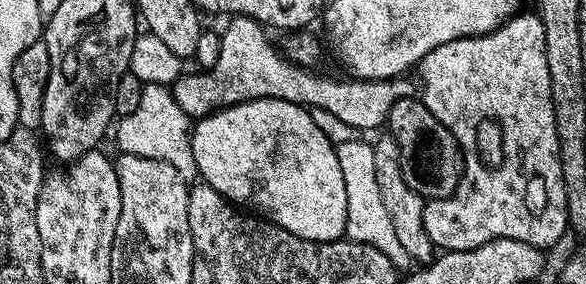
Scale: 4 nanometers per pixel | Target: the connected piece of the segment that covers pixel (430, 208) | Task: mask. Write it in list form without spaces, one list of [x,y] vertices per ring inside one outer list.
[[[516,16],[509,22],[493,30],[491,34],[483,34],[476,38],[457,38],[448,44],[440,44],[432,48],[422,57],[420,71],[422,78],[426,81],[426,87],[421,87],[420,101],[427,106],[452,132],[452,136],[458,141],[462,156],[462,177],[458,180],[458,187],[454,189],[449,198],[436,198],[425,205],[425,223],[430,237],[437,247],[443,251],[451,250],[471,250],[477,246],[483,246],[493,242],[496,238],[509,236],[528,242],[539,248],[547,248],[553,242],[558,242],[562,238],[562,233],[567,233],[567,214],[566,214],[566,192],[565,182],[562,179],[561,156],[558,152],[559,138],[556,132],[556,116],[554,115],[552,88],[550,87],[550,74],[548,70],[548,56],[545,46],[545,24],[537,16]]]

